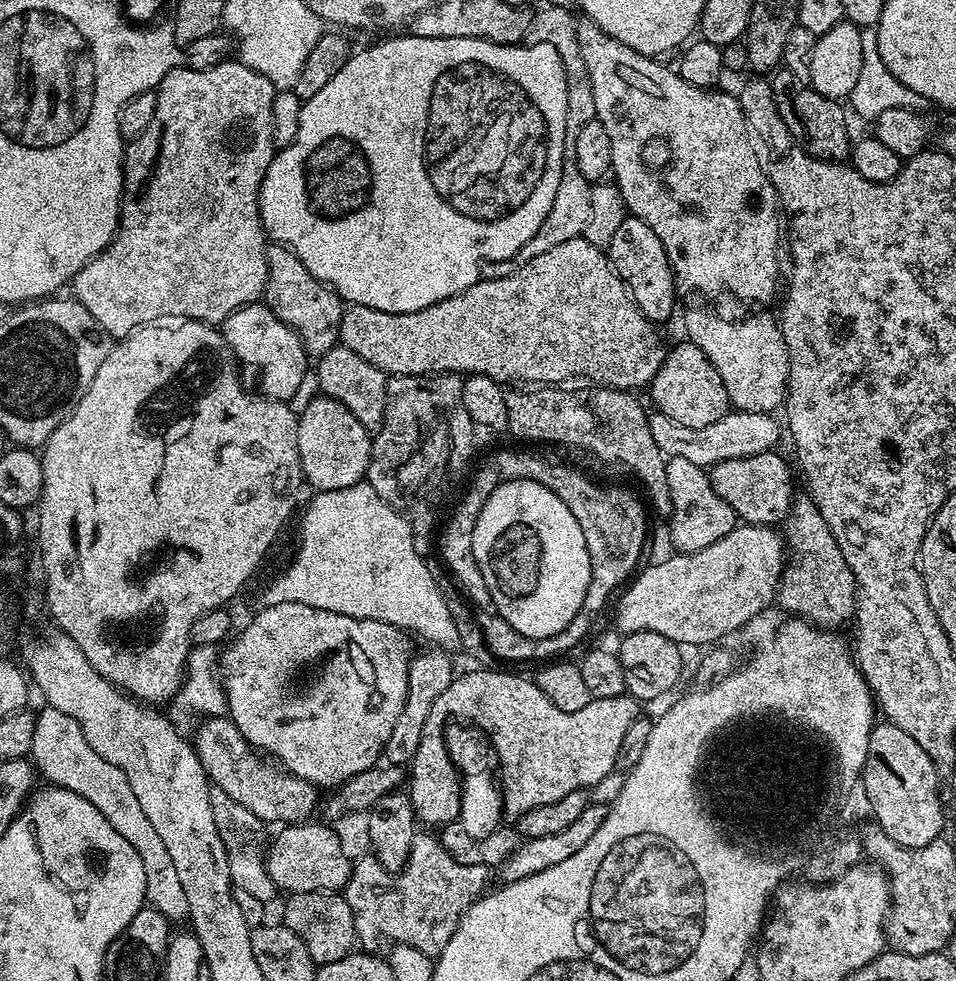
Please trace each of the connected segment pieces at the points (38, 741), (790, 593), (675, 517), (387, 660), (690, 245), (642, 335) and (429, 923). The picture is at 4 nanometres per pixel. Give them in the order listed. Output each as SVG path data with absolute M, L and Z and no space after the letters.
M41 707L41 712L35 713L34 742L30 753L31 763L37 773L44 776L49 785L66 790L74 790L86 802L91 802L100 813L106 817L106 822L138 850L138 858L142 858L142 867L146 874L145 901L151 907L157 908L170 922L184 920L188 915L186 906L186 890L182 890L182 882L174 871L174 861L166 854L166 846L154 830L153 824L146 819L138 798L134 798L134 790L130 790L130 782L126 782L126 774L118 770L118 766L110 766L106 758L94 754L90 742L82 734L82 726L70 718L70 714L62 714L62 710Z
M810 498L797 499L792 505L791 512L788 513L782 524L782 535L786 541L786 548L789 553L792 552L796 557L787 561L784 574L780 578L778 589L778 604L788 611L793 617L807 620L809 624L823 628L825 630L839 629L839 624L844 624L853 619L854 613L858 607L858 589L856 579L846 566L846 558L842 558L842 550L838 550L838 542L826 526L826 518L818 510L818 506Z
M674 457L665 463L666 486L670 486L670 502L672 515L667 517L668 536L677 553L706 550L706 546L714 546L718 538L726 538L730 530L738 527L736 511L718 494L712 485L711 475L703 467L689 462L687 459Z
M284 600L261 609L241 630L240 637L238 632L223 649L218 660L228 699L227 715L240 733L253 748L263 750L269 757L277 756L272 758L292 775L317 786L339 786L354 774L377 767L390 730L394 730L394 722L398 722L406 702L410 651L405 633L386 622L350 618L302 606L302 602Z
M577 19L576 33L582 62L586 62L590 74L590 90L594 90L596 119L606 126L606 134L610 134L614 183L622 194L625 209L658 234L658 242L662 242L662 250L666 250L672 267L672 277L676 279L677 293L684 297L691 292L732 288L740 300L770 303L776 296L776 287L782 284L782 209L765 161L760 161L756 153L757 141L742 114L739 99L733 93L731 96L721 90L690 86L679 71L671 72L659 59L622 46L622 42L610 38L593 20Z
M579 236L513 267L510 274L482 278L474 286L422 310L383 312L361 304L345 307L339 343L389 377L461 373L485 376L501 386L517 382L524 386L560 386L571 376L585 376L596 386L640 390L636 388L651 385L664 361L666 343L660 332L632 301L627 286L608 261L607 251Z
M417 834L410 846L410 856L401 872L388 872L375 856L365 854L352 865L352 873L342 889L344 900L354 914L357 941L365 949L372 950L383 936L389 936L389 941L406 946L414 946L414 950L422 950L422 954L433 958L450 942L462 914L471 904L479 900L486 891L484 883L488 880L489 869L482 864L463 864L440 845L435 835Z

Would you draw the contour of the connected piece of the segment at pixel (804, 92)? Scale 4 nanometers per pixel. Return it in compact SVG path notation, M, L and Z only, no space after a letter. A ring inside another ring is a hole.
M787 70L777 71L770 83L778 114L782 114L782 122L786 122L788 133L799 147L819 160L844 162L849 159L854 140L848 137L848 120L837 101L818 94L805 81Z

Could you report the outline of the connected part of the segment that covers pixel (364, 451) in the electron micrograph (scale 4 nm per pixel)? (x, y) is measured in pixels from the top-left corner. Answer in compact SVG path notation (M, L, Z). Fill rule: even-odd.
M316 394L298 412L298 454L304 480L312 483L316 492L346 490L346 486L361 483L372 459L372 439L366 426L362 426L362 422L358 422L358 418L354 418L354 414L350 414L342 402Z

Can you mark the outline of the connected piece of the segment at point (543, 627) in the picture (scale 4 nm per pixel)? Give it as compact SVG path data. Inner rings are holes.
M502 480L474 522L472 545L495 615L526 638L564 633L583 606L591 562L582 527L554 490L533 480Z

